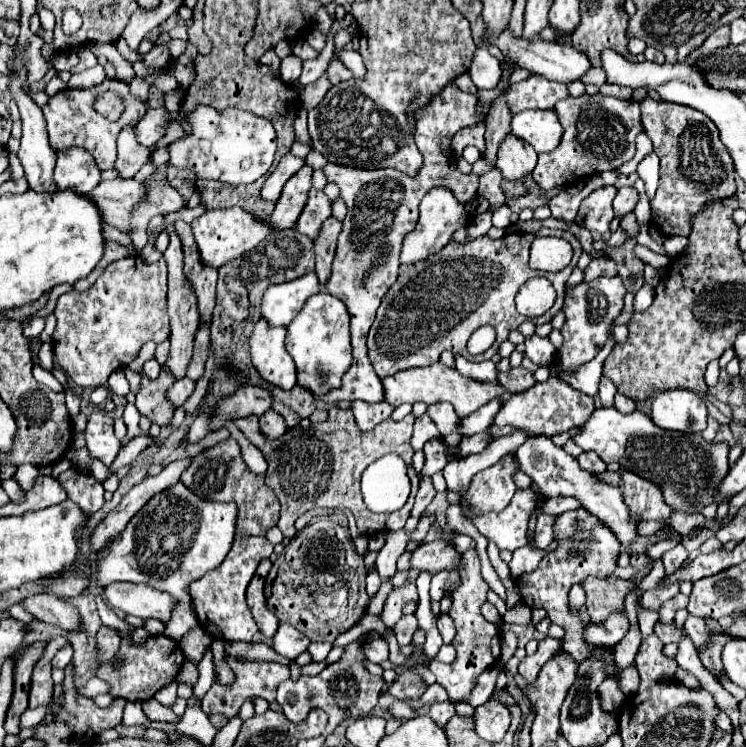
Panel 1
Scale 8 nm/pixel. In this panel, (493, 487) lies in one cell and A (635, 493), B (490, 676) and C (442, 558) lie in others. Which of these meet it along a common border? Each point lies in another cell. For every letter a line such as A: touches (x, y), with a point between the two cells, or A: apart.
A: apart
B: apart
C: apart

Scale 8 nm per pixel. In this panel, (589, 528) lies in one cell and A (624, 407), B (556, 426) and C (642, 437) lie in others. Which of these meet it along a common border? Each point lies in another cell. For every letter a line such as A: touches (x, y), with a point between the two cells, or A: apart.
A: apart
B: apart
C: apart

